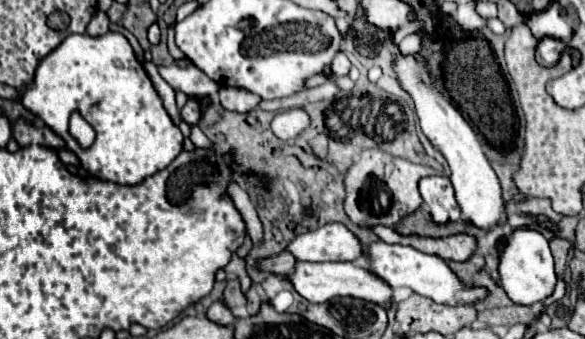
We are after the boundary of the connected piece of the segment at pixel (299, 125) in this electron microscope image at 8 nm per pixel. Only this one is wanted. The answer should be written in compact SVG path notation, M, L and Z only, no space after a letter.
M294 108L294 110L286 110L286 112L278 112L272 120L272 132L280 138L280 140L290 140L296 138L302 130L306 130L310 126L310 116L306 114L306 110L302 108Z

